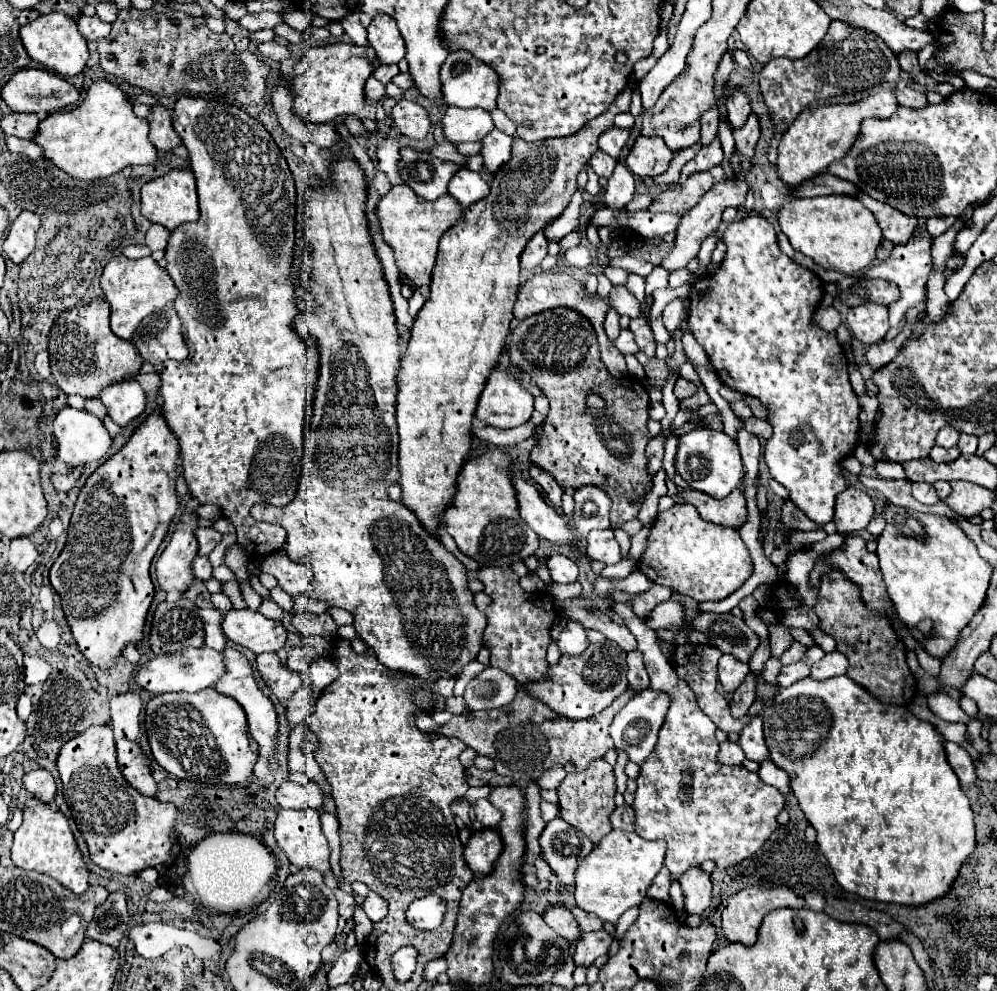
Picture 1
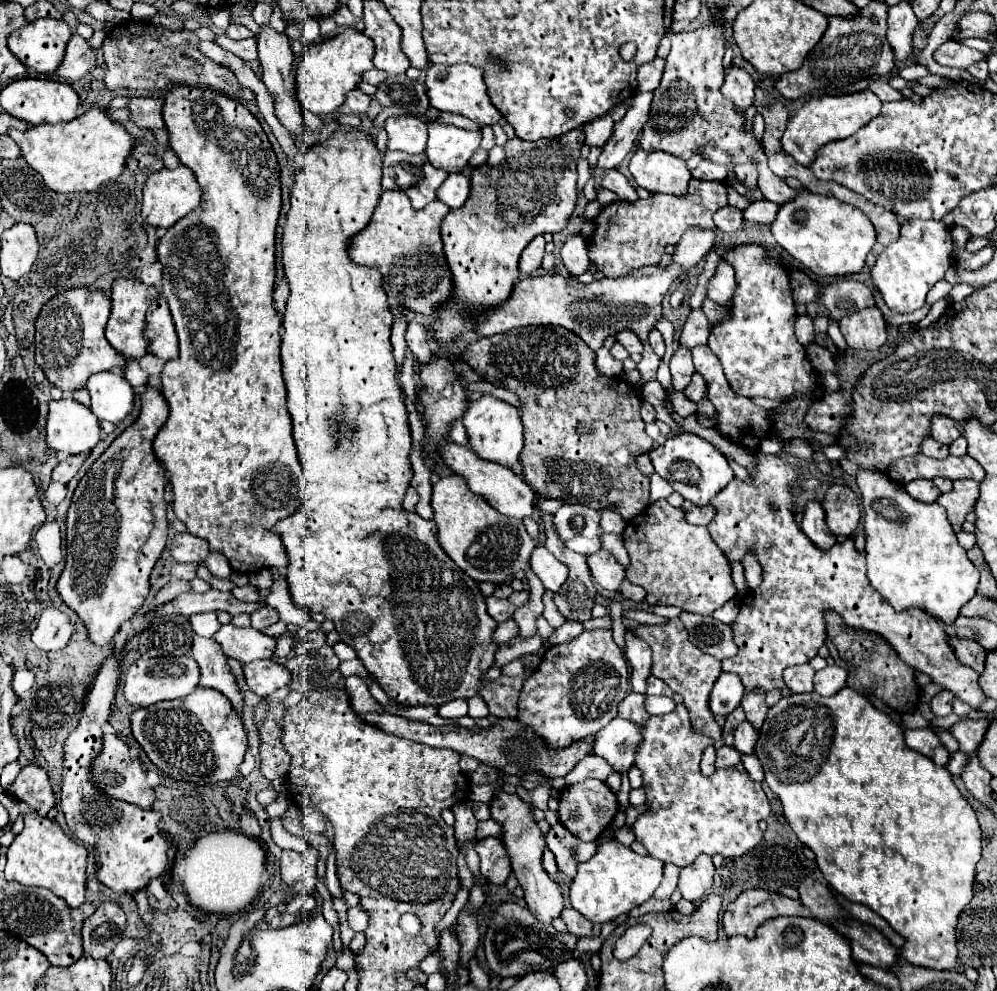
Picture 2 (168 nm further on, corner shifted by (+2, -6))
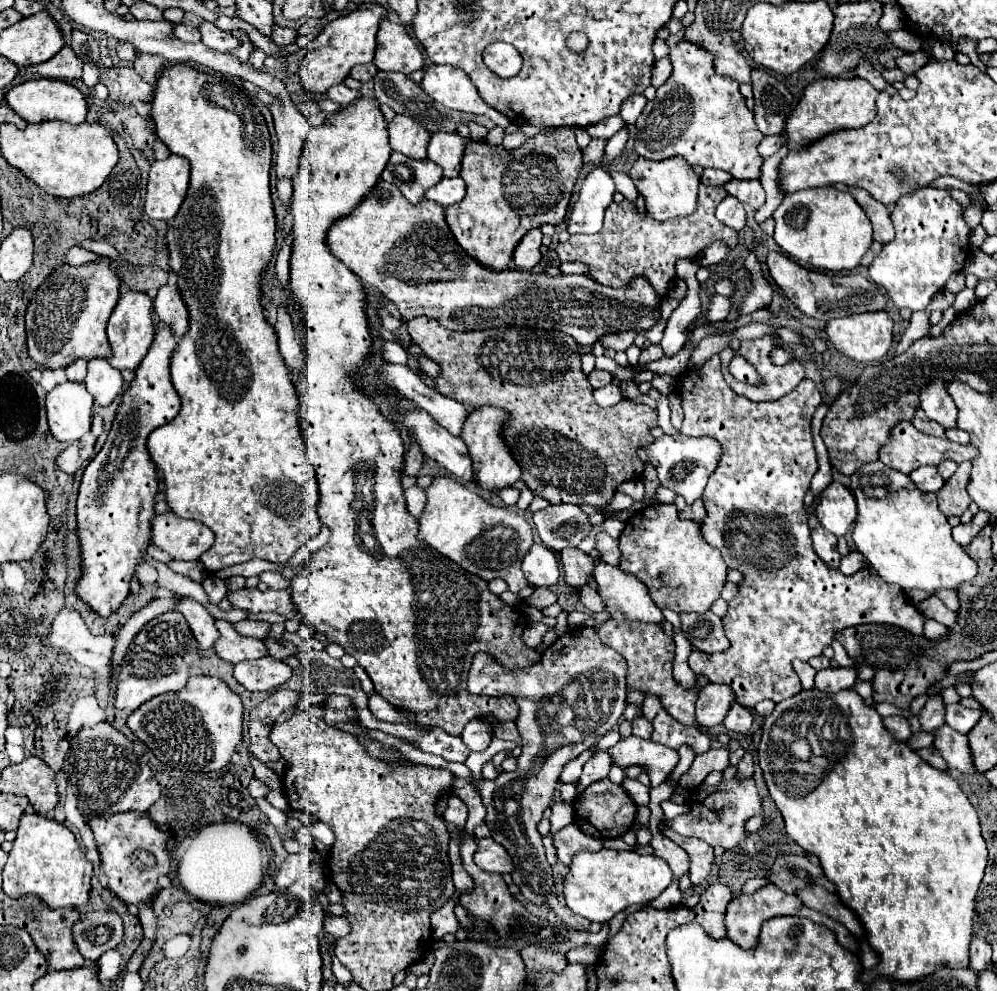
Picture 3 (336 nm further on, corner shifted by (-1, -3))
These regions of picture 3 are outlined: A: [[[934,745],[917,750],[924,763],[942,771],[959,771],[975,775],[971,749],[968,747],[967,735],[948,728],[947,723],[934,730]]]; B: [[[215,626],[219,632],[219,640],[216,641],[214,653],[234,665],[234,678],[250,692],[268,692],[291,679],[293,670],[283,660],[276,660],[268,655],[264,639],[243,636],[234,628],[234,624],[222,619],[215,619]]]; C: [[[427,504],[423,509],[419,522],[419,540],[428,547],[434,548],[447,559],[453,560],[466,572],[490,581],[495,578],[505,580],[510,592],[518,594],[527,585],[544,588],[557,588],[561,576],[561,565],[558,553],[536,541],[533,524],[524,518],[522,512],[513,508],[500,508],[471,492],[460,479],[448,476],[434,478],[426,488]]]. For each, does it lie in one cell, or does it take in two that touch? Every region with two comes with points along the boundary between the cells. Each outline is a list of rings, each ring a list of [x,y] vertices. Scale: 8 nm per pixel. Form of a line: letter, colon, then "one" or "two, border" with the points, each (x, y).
A: two, border (934, 745), (934, 748), (946, 762), (949, 770)
B: two, border (267, 655), (254, 659), (242, 659), (233, 664)
C: two, border (536, 541), (528, 548), (521, 562), (521, 571), (528, 584)

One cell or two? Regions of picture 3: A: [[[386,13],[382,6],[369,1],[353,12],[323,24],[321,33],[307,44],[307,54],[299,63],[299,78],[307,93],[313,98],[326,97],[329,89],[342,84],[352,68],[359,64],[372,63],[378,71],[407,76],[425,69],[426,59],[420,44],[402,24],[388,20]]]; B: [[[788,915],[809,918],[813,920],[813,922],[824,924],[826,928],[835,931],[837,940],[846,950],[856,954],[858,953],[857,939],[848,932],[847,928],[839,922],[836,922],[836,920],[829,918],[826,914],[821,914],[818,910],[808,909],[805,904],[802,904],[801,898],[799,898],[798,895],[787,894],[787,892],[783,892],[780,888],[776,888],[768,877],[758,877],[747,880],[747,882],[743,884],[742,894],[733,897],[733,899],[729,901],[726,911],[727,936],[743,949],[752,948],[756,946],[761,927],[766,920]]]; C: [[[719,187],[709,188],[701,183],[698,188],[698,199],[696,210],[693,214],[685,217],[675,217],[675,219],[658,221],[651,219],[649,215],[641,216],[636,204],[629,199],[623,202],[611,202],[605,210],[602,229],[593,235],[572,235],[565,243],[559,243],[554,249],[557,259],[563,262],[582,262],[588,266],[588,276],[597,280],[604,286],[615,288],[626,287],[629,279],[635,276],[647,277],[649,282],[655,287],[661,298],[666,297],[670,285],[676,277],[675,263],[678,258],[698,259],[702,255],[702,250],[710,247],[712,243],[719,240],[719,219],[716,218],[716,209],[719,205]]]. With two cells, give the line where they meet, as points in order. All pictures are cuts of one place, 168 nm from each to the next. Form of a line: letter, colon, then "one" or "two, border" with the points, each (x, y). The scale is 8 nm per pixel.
A: two, border (385, 16), (379, 23), (375, 34), (376, 45), (372, 62)
B: two, border (771, 884), (760, 886), (749, 893), (742, 893)
C: one

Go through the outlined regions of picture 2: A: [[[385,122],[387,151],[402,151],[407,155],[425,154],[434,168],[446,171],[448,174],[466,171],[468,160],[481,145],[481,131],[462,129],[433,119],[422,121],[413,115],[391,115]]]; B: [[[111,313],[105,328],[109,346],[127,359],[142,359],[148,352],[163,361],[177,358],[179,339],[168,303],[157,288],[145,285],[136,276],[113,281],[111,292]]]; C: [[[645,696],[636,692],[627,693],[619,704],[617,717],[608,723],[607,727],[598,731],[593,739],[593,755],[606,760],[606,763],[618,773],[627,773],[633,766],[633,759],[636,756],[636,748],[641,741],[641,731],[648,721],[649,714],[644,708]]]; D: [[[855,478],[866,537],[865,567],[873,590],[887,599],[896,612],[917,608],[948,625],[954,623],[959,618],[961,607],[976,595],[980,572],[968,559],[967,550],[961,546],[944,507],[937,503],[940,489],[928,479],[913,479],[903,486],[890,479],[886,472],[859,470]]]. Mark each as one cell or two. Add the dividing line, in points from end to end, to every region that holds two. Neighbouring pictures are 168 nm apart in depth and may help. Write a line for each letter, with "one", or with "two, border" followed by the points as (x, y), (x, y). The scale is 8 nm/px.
A: two, border (426, 121), (428, 138), (424, 150), (425, 153)
B: two, border (159, 295), (149, 305), (145, 315), (144, 335), (148, 340), (149, 351)
C: two, border (617, 717), (620, 716), (636, 725), (642, 726)
D: two, border (904, 486), (904, 489), (914, 498), (924, 502), (936, 502)

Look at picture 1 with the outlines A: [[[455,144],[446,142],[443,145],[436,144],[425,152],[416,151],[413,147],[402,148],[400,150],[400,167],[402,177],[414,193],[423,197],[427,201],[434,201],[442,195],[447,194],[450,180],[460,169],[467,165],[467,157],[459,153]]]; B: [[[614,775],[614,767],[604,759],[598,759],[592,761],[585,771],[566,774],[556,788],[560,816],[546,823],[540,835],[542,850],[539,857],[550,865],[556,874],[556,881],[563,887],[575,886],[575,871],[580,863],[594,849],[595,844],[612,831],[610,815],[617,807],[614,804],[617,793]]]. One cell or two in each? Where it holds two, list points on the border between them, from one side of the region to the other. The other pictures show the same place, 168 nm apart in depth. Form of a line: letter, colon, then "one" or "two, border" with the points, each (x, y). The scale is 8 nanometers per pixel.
A: two, border (424, 152), (437, 158), (455, 161), (464, 166)
B: two, border (559, 817), (581, 831), (594, 844)

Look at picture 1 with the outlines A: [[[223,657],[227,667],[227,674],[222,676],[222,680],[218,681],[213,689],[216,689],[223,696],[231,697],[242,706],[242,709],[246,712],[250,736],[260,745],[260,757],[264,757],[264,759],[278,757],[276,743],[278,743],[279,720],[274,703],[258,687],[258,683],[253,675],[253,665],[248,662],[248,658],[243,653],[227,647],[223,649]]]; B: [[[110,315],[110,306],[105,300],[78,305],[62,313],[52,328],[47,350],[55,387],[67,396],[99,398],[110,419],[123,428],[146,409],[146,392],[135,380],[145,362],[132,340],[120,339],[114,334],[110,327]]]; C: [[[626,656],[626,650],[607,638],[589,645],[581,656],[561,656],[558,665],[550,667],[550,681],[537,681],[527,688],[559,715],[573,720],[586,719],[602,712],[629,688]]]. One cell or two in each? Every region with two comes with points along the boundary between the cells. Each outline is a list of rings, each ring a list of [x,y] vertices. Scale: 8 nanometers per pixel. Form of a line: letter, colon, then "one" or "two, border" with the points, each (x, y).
A: one
B: two, border (134, 380), (126, 379), (112, 383), (98, 395), (99, 397)
C: one

